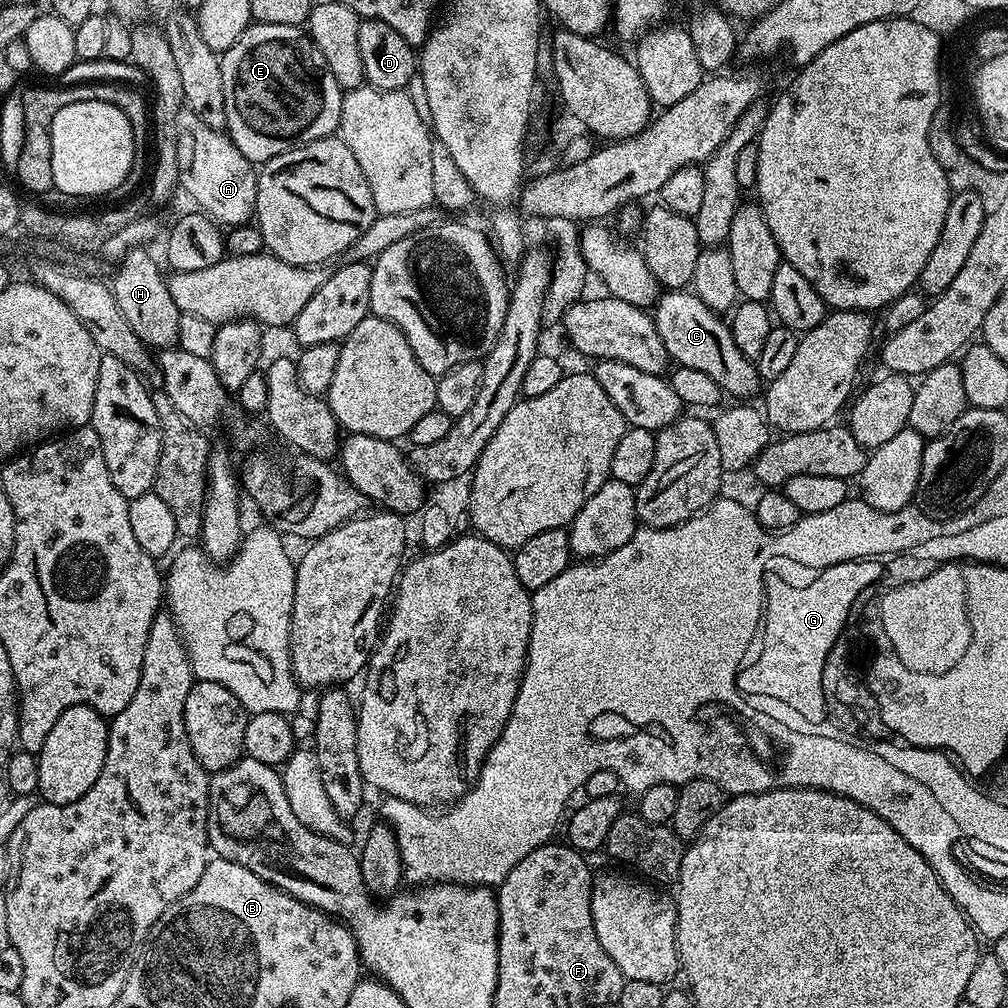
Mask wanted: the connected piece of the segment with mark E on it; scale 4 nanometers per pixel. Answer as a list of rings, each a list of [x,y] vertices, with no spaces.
[[[252,23],[220,56],[222,90],[226,94],[226,135],[253,165],[263,166],[270,158],[331,137],[339,129],[344,92],[334,82],[326,58],[314,46],[303,27]]]

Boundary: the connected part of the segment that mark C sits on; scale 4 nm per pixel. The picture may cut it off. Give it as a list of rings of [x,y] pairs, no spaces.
[[[668,290],[661,295],[654,305],[651,318],[656,324],[658,338],[662,338],[662,346],[666,346],[669,361],[679,367],[690,370],[702,370],[718,382],[718,386],[728,395],[736,398],[752,398],[756,387],[762,384],[755,363],[738,350],[732,337],[732,329],[722,321],[721,313],[710,310],[702,298],[698,298],[691,290]]]

